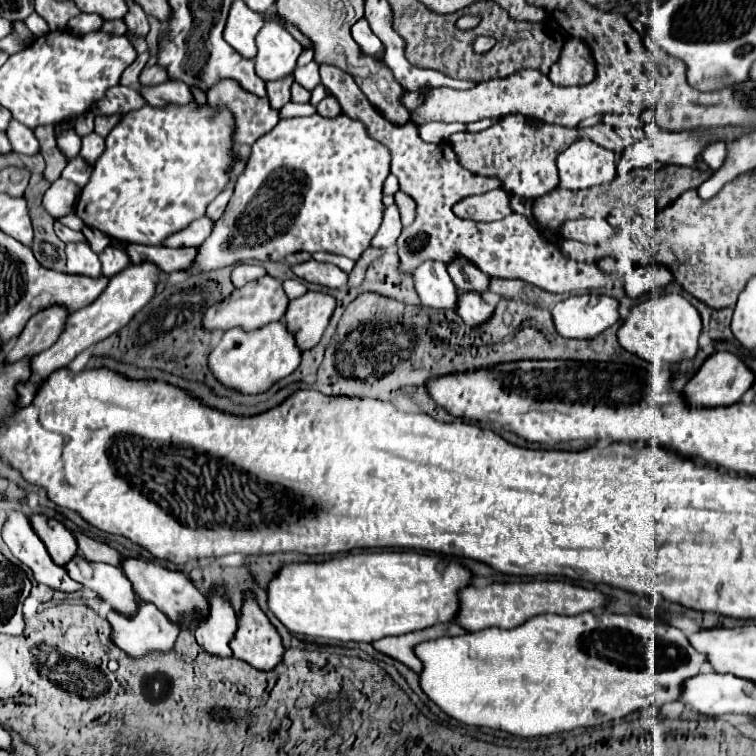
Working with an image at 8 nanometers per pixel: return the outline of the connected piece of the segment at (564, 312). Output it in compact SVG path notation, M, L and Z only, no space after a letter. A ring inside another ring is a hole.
M605 294L569 296L553 308L557 332L565 338L595 338L619 320L619 302Z

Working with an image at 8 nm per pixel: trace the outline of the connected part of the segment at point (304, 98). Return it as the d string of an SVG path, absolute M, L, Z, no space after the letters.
M295 82L291 86L291 100L295 100L295 102L309 102L311 100L311 92Z

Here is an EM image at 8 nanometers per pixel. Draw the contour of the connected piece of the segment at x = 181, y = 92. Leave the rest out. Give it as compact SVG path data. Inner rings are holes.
M167 80L157 86L141 86L139 94L147 104L185 104L193 100L189 88L181 80Z

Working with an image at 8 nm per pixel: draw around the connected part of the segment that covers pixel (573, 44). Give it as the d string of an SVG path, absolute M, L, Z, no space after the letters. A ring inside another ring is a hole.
M569 38L561 60L549 70L549 80L557 86L585 86L595 78L595 60L589 48L579 38Z

